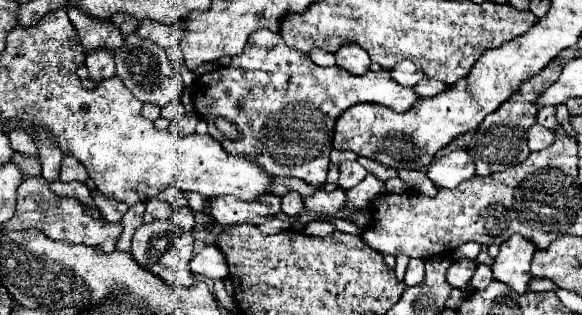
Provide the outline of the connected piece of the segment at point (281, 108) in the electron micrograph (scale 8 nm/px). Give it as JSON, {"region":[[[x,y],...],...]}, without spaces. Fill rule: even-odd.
{"region":[[[262,28],[252,32],[244,52],[232,56],[230,66],[222,66],[214,72],[196,78],[192,100],[194,106],[198,108],[198,114],[208,122],[208,134],[216,138],[226,152],[246,154],[250,158],[256,158],[264,166],[264,170],[274,176],[296,176],[306,180],[308,184],[320,186],[326,182],[326,172],[330,164],[328,152],[332,150],[334,122],[346,108],[362,102],[372,102],[372,104],[382,104],[396,112],[408,112],[412,104],[420,100],[420,94],[416,92],[414,86],[396,84],[396,80],[392,80],[386,70],[380,72],[368,70],[362,76],[354,76],[350,72],[344,72],[344,68],[340,66],[328,66],[328,68],[318,66],[302,52],[286,46],[284,38],[278,32]],[[216,118],[224,118],[230,124],[234,124],[240,136],[236,140],[226,138],[218,130]]]}

